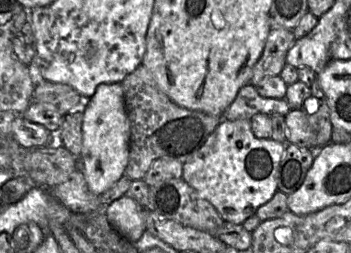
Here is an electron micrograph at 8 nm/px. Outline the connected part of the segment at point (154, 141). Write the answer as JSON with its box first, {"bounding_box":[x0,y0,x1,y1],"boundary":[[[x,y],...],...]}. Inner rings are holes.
{"bounding_box":[121,64,223,181],"boundary":[[[142,64],[121,84],[130,123],[130,152],[125,176],[131,181],[143,180],[157,159],[173,159],[185,163],[204,145],[210,134],[223,121],[222,116],[188,110],[172,102]]]}

